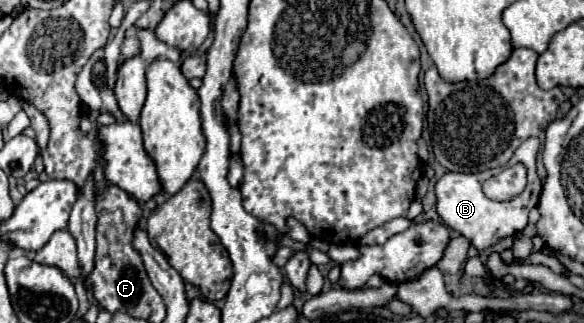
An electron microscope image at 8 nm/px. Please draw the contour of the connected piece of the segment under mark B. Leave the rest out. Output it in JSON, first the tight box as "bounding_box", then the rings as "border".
{"bounding_box":[435,138,541,252],"border":[[[529,138],[515,150],[513,158],[509,160],[509,166],[515,166],[517,162],[525,162],[525,168],[527,168],[527,188],[519,196],[511,198],[509,202],[491,202],[482,191],[483,182],[495,173],[499,173],[500,168],[474,174],[457,172],[445,174],[435,186],[437,210],[439,210],[439,216],[443,218],[443,222],[449,228],[457,230],[461,236],[465,236],[479,252],[485,250],[485,248],[495,246],[499,240],[503,240],[507,236],[513,236],[513,230],[523,230],[528,223],[531,196],[533,196],[533,206],[535,206],[535,202],[538,202],[541,193],[541,179],[535,172],[537,148],[539,148],[539,140],[537,138]]]}

